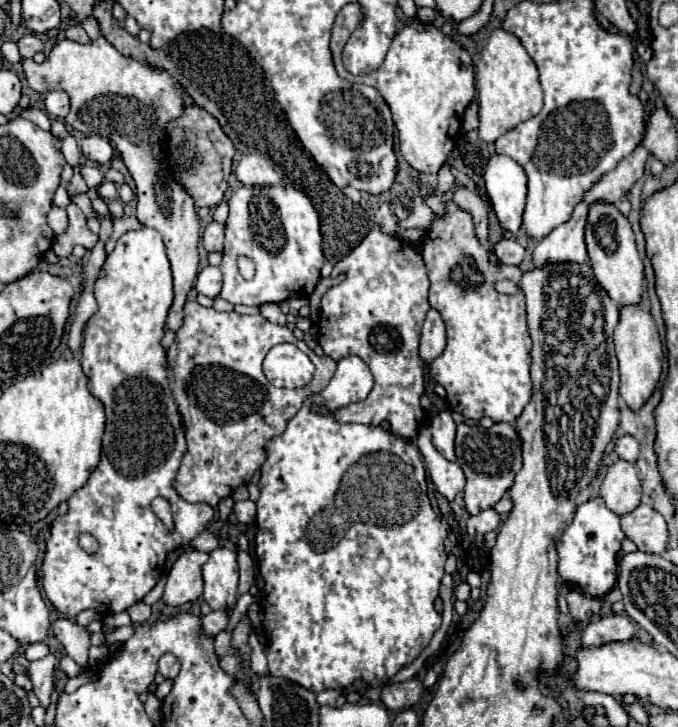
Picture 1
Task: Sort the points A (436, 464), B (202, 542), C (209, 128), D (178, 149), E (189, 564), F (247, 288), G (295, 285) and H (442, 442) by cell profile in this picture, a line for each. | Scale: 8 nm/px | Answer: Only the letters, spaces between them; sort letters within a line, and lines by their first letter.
A
B
C D
E
F G
H

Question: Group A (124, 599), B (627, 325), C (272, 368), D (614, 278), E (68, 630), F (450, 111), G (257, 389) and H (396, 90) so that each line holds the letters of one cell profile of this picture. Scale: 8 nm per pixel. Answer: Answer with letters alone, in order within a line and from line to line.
A
B
C
D
E
F H
G

